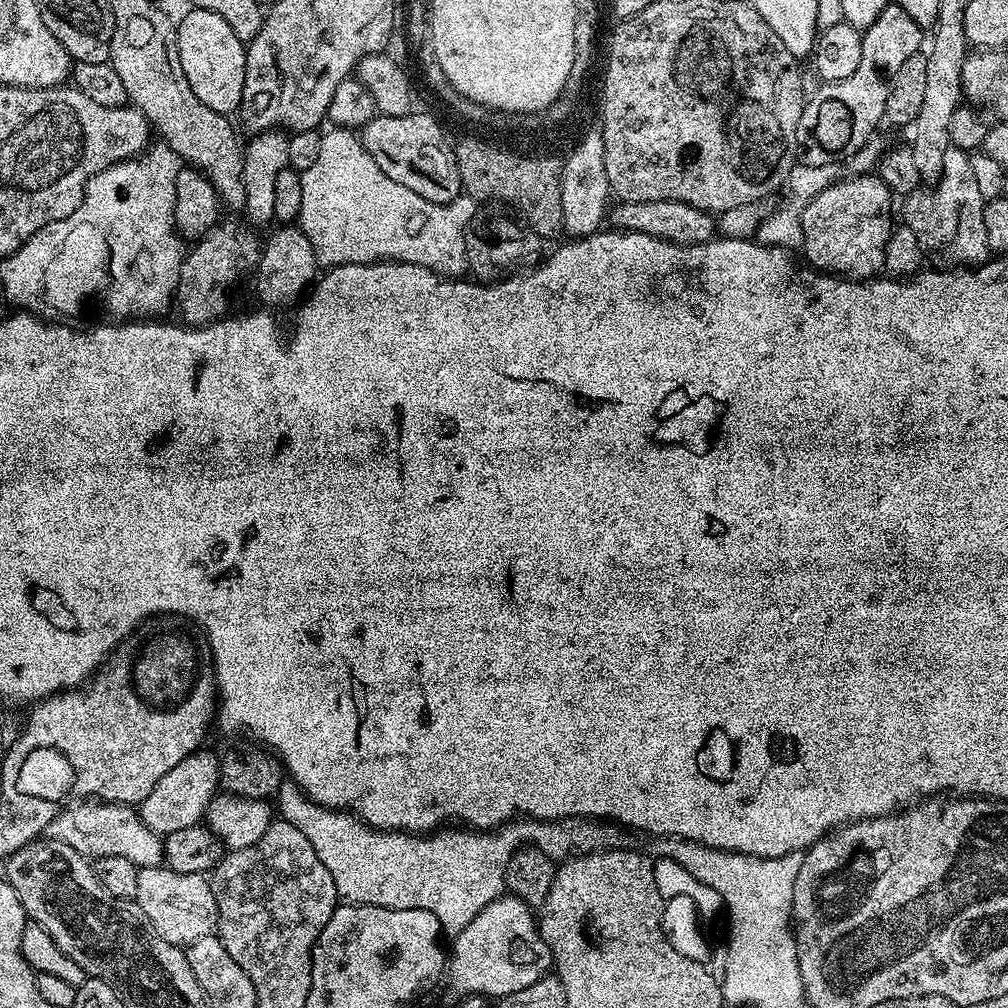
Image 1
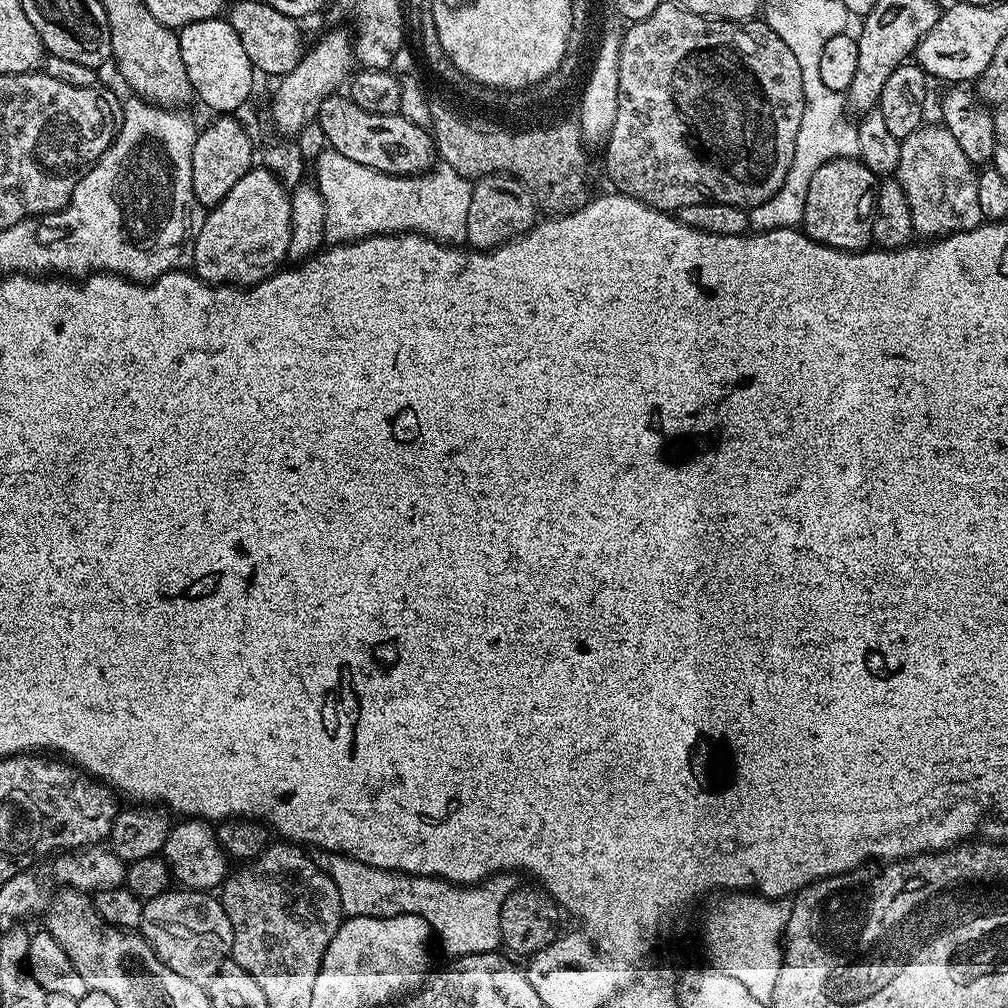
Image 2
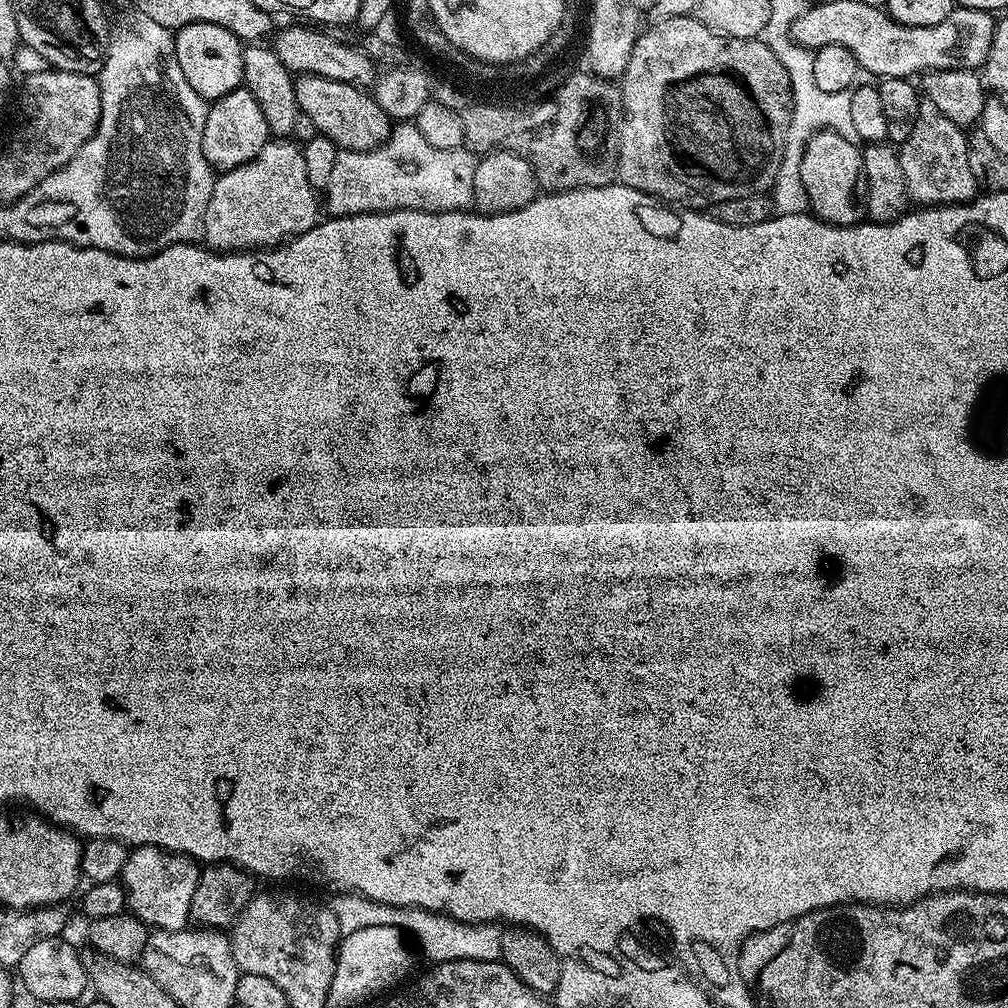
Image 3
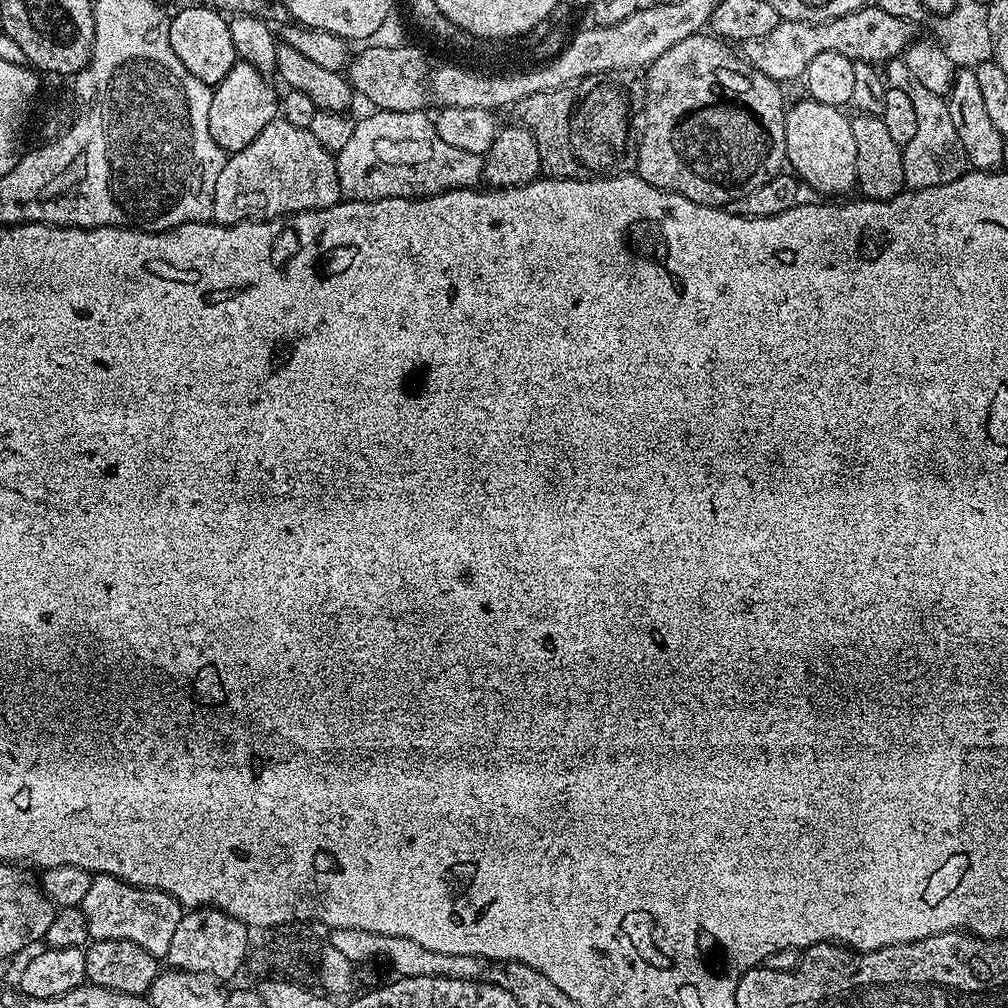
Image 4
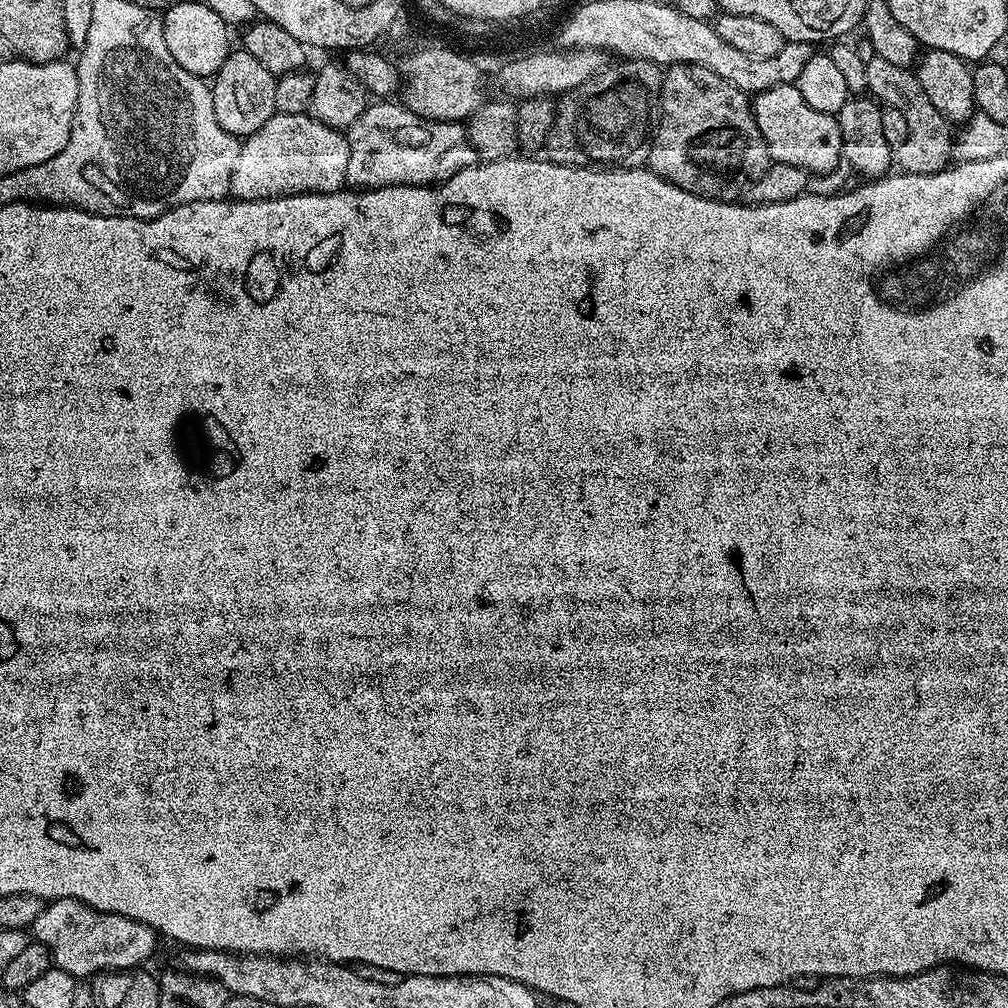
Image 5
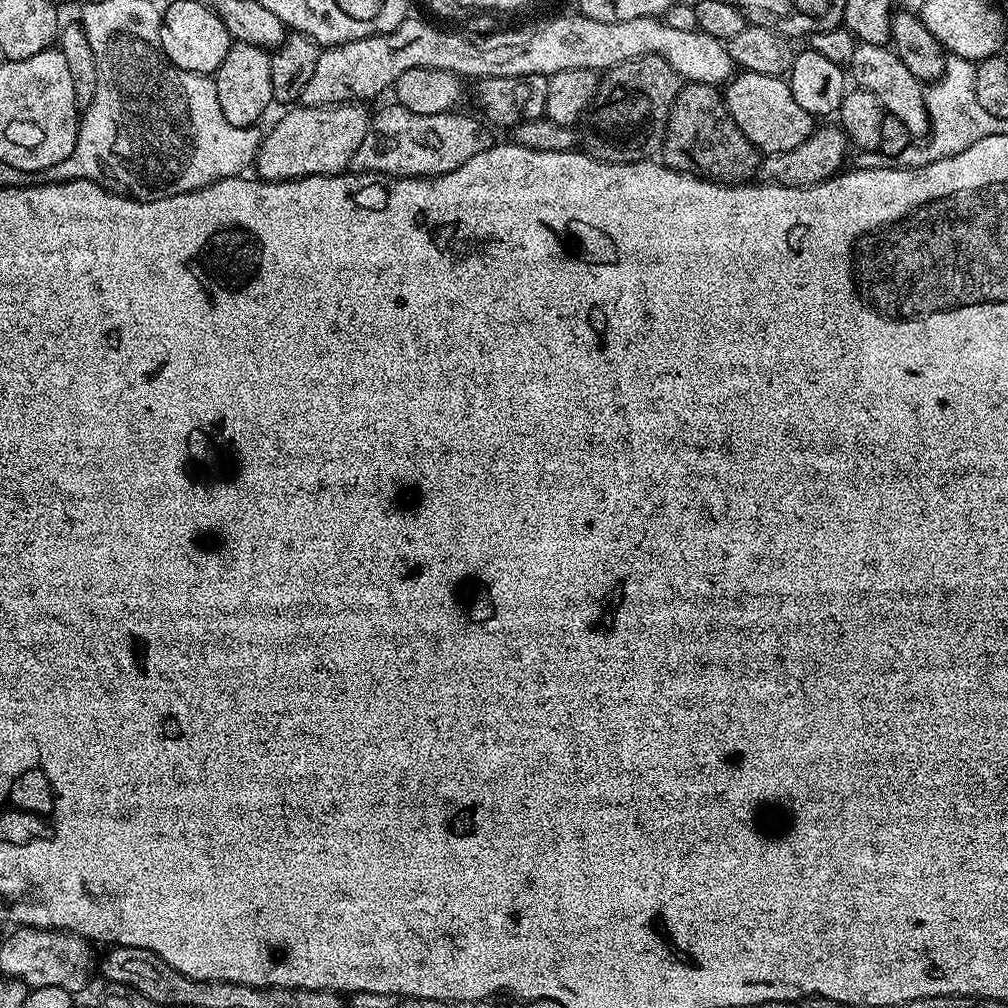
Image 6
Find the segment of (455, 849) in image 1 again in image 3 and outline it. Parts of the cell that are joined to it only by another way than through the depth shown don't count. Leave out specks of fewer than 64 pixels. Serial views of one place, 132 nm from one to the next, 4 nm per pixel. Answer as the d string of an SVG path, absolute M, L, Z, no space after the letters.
M336 894L331 897L330 907L338 918L338 926L341 933L347 934L354 930L366 930L370 926L394 926L407 934L413 941L420 943L420 948L436 964L445 964L451 960L477 960L478 962L490 962L500 960L502 954L501 929L495 923L491 924L464 924L460 920L454 920L445 916L443 912L428 912L425 908L395 908L382 902L374 902L370 898L359 894Z

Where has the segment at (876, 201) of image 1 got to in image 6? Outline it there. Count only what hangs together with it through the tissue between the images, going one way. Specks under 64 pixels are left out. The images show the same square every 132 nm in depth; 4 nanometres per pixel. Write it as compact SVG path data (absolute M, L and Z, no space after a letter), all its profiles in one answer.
M740 70L728 81L722 95L738 130L742 130L742 134L746 134L748 141L761 153L794 150L794 146L802 146L814 130L814 118L794 102L787 79Z

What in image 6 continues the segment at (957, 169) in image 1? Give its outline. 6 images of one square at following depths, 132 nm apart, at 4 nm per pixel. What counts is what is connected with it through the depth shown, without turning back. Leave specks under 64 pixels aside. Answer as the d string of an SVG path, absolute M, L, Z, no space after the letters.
M857 43L854 58L846 65L846 68L850 73L851 83L853 80L856 83L853 85L857 89L877 96L885 113L898 118L906 126L909 137L927 137L929 122L924 101L925 85L918 78L914 78L910 70L906 70L902 58L898 58L891 47L882 44Z

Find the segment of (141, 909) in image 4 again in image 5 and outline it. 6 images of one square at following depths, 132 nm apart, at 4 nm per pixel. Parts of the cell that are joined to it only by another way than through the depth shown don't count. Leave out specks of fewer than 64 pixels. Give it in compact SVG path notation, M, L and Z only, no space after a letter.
M77 900L45 903L30 932L35 943L47 946L55 967L77 978L92 978L109 970L139 969L155 954L158 941L157 932L150 926L113 912L96 912Z

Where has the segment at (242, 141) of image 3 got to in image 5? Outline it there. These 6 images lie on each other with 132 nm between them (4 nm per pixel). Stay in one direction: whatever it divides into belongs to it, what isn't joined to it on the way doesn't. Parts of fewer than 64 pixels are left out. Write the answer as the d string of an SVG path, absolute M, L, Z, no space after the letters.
M243 50L229 51L226 62L222 62L219 72L210 84L214 102L214 118L218 118L218 126L222 126L222 130L226 130L237 138L247 138L253 136L258 130L262 130L262 126L266 126L266 122L270 122L270 118L277 113L274 102L276 81L277 77L272 76L270 70L266 70L266 66L262 66L262 62L254 58L254 54Z

